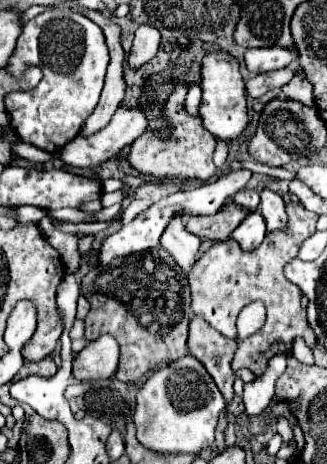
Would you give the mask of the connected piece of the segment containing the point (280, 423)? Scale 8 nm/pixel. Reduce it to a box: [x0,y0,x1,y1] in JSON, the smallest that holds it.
[276,416,294,443]

